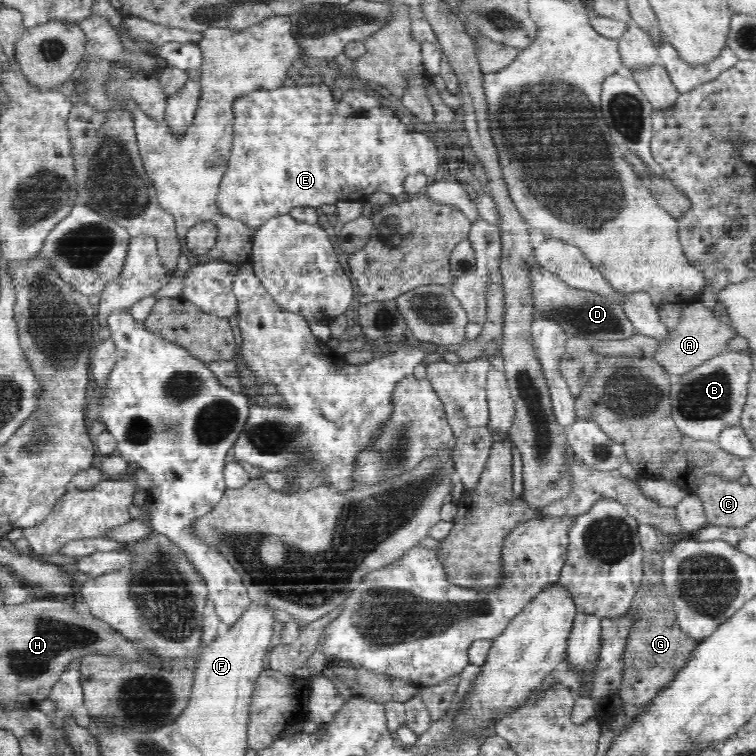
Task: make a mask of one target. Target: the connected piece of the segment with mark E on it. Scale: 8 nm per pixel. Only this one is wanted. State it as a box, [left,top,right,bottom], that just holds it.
[215,82,438,230]

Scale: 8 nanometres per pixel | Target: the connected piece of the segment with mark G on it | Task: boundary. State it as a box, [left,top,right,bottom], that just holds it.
[620,549,699,729]

